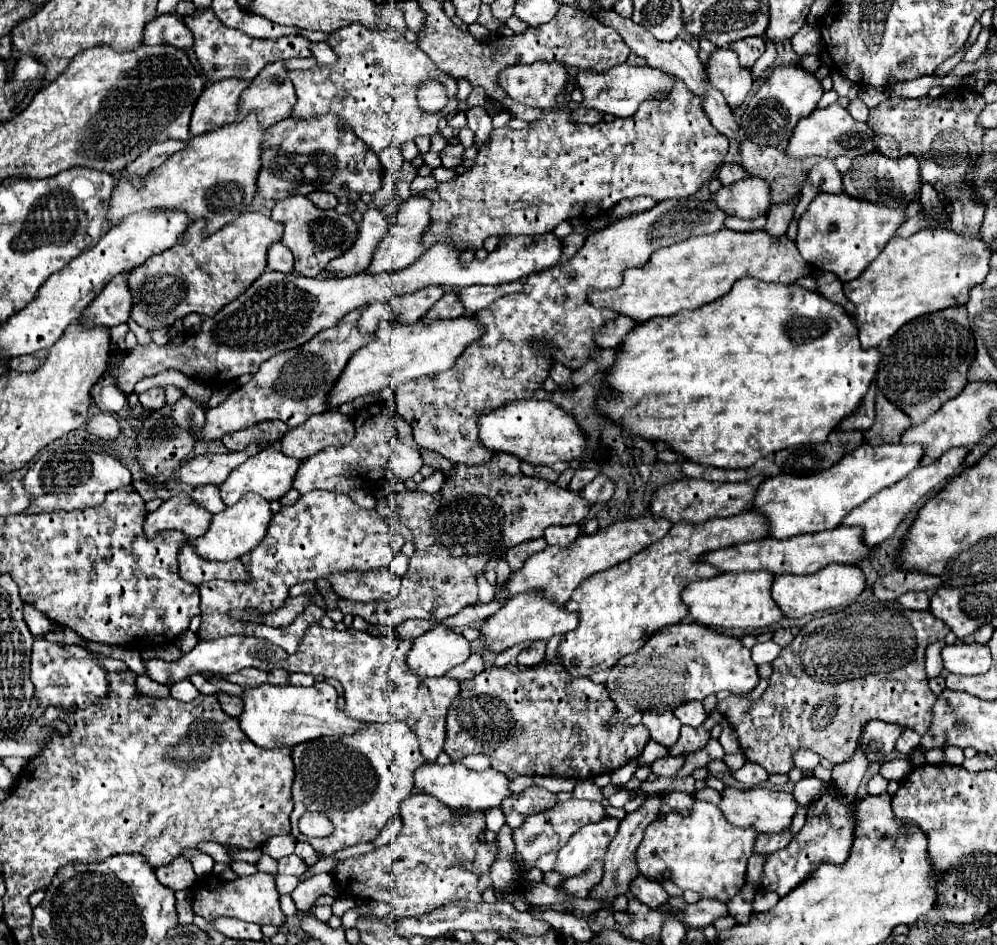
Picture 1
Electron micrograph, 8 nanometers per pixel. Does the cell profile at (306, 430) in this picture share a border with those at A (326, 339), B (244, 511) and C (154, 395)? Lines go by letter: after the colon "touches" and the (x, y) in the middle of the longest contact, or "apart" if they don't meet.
A: touches (307, 419)
B: apart
C: apart

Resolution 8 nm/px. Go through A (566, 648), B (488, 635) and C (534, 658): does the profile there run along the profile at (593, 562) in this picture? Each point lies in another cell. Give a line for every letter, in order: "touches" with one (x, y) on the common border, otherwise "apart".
A: touches (618, 563)
B: touches (539, 593)
C: apart

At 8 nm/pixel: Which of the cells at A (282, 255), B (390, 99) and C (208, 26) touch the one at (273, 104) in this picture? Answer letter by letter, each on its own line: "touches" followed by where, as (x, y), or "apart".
A: apart
B: touches (294, 91)
C: touches (265, 66)

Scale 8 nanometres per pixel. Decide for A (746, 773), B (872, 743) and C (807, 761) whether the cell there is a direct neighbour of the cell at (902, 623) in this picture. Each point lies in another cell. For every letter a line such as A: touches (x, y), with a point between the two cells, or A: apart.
A: touches (759, 765)
B: touches (880, 720)
C: touches (805, 748)

